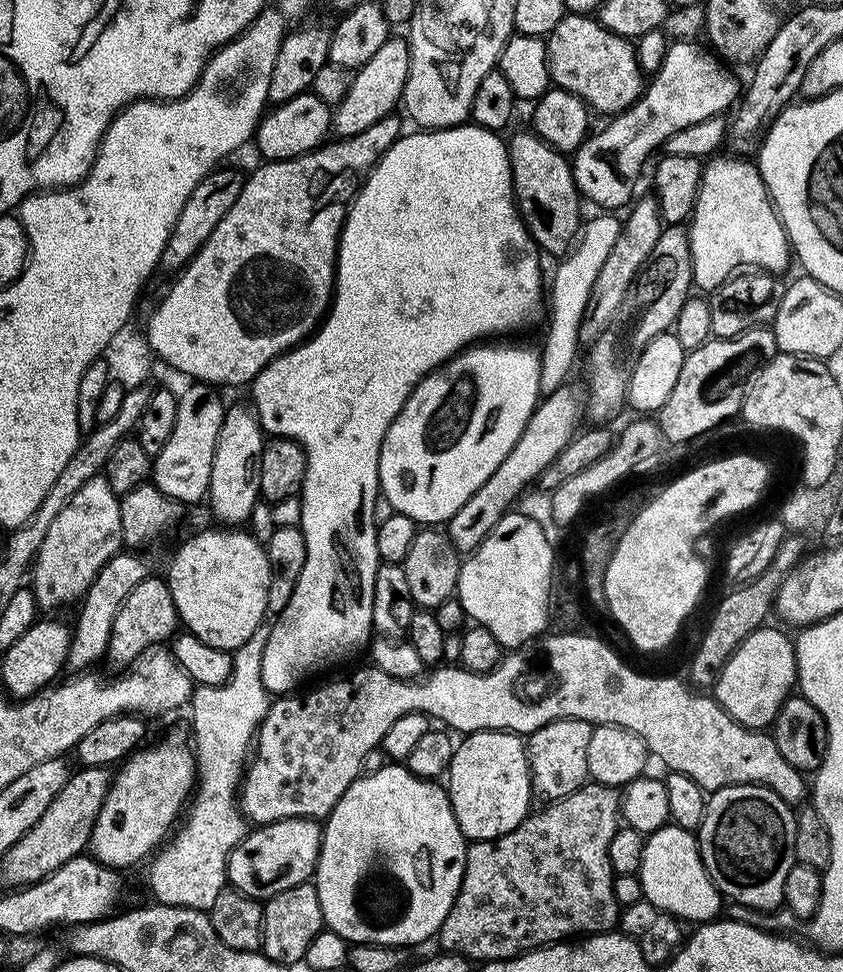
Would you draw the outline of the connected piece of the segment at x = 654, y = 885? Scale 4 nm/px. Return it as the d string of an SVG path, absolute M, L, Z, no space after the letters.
M669 823L645 840L648 841L644 844L638 869L644 900L652 903L657 913L667 914L680 922L711 922L717 919L721 915L722 893L717 890L700 856L699 839L689 829Z

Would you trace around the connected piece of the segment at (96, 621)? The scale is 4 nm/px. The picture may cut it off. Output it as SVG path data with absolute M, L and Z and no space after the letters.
M132 550L121 551L94 578L90 590L79 605L80 617L74 623L74 635L72 637L72 648L68 651L69 669L88 670L91 664L96 664L101 659L105 659L110 642L110 634L114 630L114 618L118 618L118 610L126 602L126 598L138 586L138 582L147 580L150 575L148 564L143 560L143 555Z

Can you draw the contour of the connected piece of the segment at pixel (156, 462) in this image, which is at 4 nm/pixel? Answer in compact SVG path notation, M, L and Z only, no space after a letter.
M196 382L183 393L179 393L176 405L178 406L178 418L174 418L174 434L170 434L170 442L162 446L162 450L152 461L151 483L155 484L162 494L166 494L170 499L178 501L181 506L196 504L203 501L208 494L210 486L210 466L214 466L214 450L218 442L220 427L224 421L225 401L220 401L220 396L215 387L203 382Z

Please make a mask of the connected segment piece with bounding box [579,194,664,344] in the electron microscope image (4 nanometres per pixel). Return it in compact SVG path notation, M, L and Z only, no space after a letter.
M655 195L640 197L627 220L625 218L623 221L617 242L594 282L585 318L579 330L581 343L595 343L614 326L612 324L622 306L627 305L636 277L640 275L641 269L650 261L653 251L657 248L658 238L661 237L663 229L664 223L660 217L660 206Z

